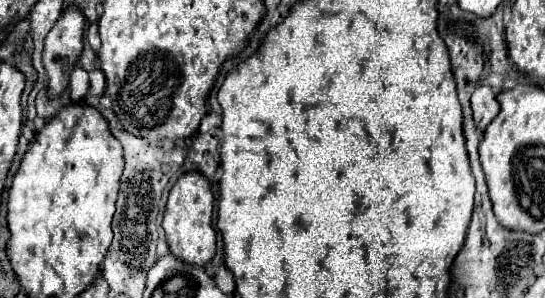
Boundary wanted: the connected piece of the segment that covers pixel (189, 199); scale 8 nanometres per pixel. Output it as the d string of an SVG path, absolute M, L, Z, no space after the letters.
M197 171L181 175L169 191L167 207L161 221L165 229L167 245L177 259L197 267L205 267L213 259L217 235L213 231L211 217L213 217L213 193L209 189L209 181Z

